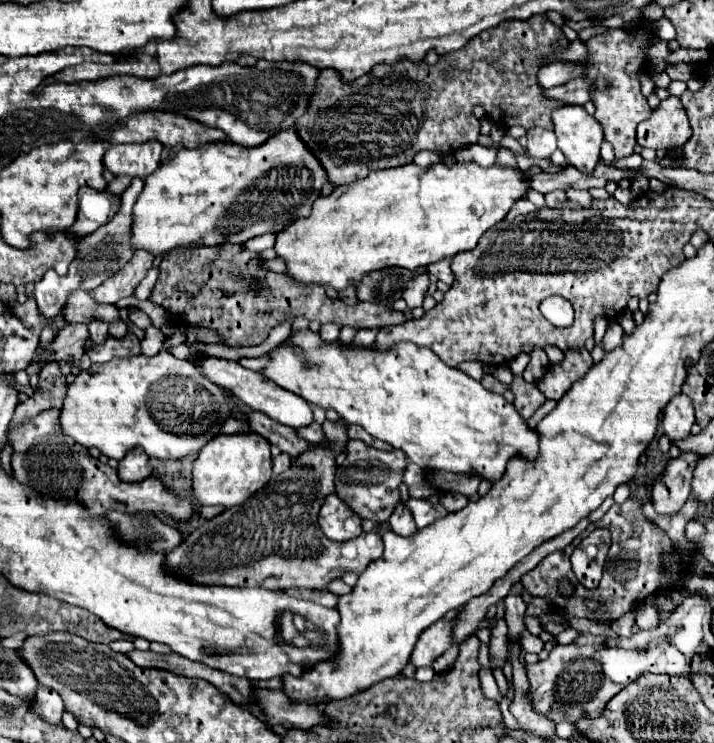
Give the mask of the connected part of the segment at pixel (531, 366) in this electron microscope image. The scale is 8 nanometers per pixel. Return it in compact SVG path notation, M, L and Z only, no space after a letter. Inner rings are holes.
M535 346L530 354L530 362L522 373L526 382L535 383L541 379L549 366L549 360L544 350Z

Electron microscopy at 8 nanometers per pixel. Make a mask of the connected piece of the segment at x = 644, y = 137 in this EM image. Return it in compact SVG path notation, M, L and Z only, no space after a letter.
M677 96L661 100L649 120L637 126L637 144L641 148L679 148L689 140L689 136L691 126L685 116L685 106Z

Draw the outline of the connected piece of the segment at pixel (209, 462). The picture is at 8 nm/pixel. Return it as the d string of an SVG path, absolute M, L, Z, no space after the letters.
M255 432L249 434L219 434L203 446L193 462L191 494L203 506L231 508L243 504L253 492L271 480L271 452L269 442Z

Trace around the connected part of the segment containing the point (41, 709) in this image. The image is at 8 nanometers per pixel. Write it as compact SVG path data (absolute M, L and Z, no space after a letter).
M37 688L37 704L31 706L31 712L37 714L41 720L45 722L53 722L53 724L61 724L61 716L63 716L63 700L59 694L55 694L49 688Z

